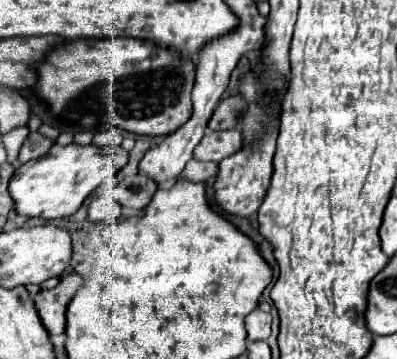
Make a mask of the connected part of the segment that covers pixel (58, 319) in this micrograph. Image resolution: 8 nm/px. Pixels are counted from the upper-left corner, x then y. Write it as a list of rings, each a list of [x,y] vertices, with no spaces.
[[[78,274],[62,276],[60,284],[52,290],[42,290],[34,296],[34,304],[38,308],[40,320],[48,334],[64,334],[66,330],[66,308],[78,288],[82,286],[82,278]]]

